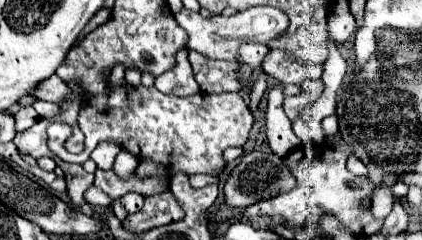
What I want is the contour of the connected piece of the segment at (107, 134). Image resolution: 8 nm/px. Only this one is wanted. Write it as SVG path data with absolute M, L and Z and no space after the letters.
M127 83L115 91L109 87L105 97L87 97L81 103L79 127L85 135L85 151L73 155L69 151L53 151L57 157L69 163L85 163L99 141L119 141L123 149L129 149L137 159L153 159L161 163L165 181L171 173L221 173L223 151L227 147L245 145L253 127L253 115L239 93L221 95L191 95L175 97L163 95L155 87L131 89Z

